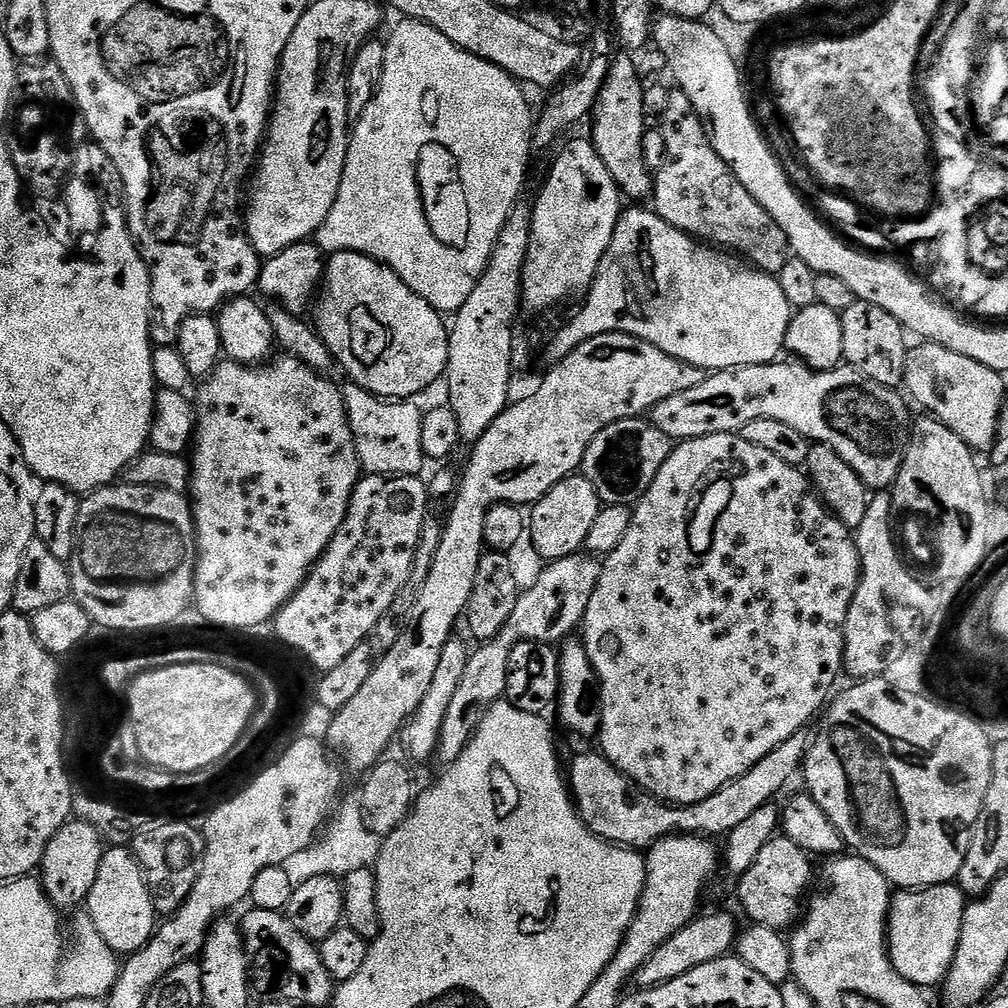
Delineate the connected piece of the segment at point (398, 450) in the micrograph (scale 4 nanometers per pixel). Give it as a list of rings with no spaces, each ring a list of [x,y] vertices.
[[[351,382],[345,385],[342,388],[344,405],[361,469],[369,476],[420,476],[426,465],[422,450],[421,409],[416,409],[412,402],[375,396],[373,392]]]

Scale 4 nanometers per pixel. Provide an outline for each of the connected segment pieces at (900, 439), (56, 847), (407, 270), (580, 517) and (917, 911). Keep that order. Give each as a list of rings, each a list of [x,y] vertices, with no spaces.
[[[803,362],[780,363],[747,364],[741,368],[713,371],[691,390],[682,390],[682,394],[673,394],[671,398],[662,398],[662,402],[650,410],[650,422],[672,441],[679,442],[706,438],[710,434],[738,434],[746,422],[755,422],[757,418],[774,418],[774,422],[786,422],[786,426],[798,430],[798,434],[805,436],[809,442],[827,445],[830,450],[834,450],[842,461],[853,468],[867,489],[891,489],[898,478],[906,437],[910,432],[905,397],[900,397],[901,393],[897,389],[882,386],[847,366],[816,371]]]
[[[73,818],[50,838],[50,846],[46,846],[46,854],[38,869],[39,879],[44,885],[44,893],[51,898],[57,909],[76,908],[85,903],[94,886],[94,878],[98,878],[98,866],[106,851],[106,840],[99,830],[85,820]]]
[[[407,18],[399,21],[401,24],[386,36],[384,49],[386,50],[386,62],[382,66],[382,78],[376,88],[376,96],[366,106],[364,113],[355,121],[350,132],[348,142],[348,157],[342,174],[342,186],[338,190],[338,198],[326,214],[326,222],[320,227],[314,237],[317,244],[325,254],[334,252],[361,252],[370,258],[379,260],[414,290],[430,306],[434,306],[441,314],[455,314],[460,309],[462,302],[470,298],[470,290],[482,278],[482,274],[488,265],[490,254],[498,242],[498,234],[502,226],[507,222],[512,209],[521,199],[520,191],[524,188],[524,175],[528,172],[528,155],[534,152],[532,146],[532,125],[534,123],[534,108],[528,105],[524,97],[525,89],[514,77],[508,75],[490,61],[478,58],[450,42],[446,34],[438,34],[434,26],[423,24],[417,20]]]
[[[583,474],[567,476],[558,486],[554,486],[536,504],[531,505],[526,520],[526,536],[532,540],[532,548],[544,562],[561,560],[577,555],[584,548],[586,534],[590,534],[594,518],[598,518],[602,505],[598,490],[590,486]]]
[[[955,883],[941,884],[938,888],[897,891],[888,910],[887,922],[888,957],[894,970],[911,984],[939,985],[947,976],[958,950],[965,907],[964,891]]]

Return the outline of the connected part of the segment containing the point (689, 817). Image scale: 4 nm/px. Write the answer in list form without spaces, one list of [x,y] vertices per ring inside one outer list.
[[[804,730],[796,732],[790,738],[786,738],[786,742],[782,742],[782,746],[770,750],[770,754],[766,754],[766,758],[762,758],[762,762],[758,762],[753,768],[746,770],[746,774],[742,774],[742,778],[722,786],[714,794],[710,794],[710,798],[702,798],[702,802],[685,804],[683,806],[669,806],[663,800],[658,800],[655,796],[651,796],[650,793],[637,788],[631,780],[622,775],[604,755],[596,750],[578,753],[573,758],[572,765],[569,768],[567,765],[566,780],[570,785],[570,795],[576,805],[576,810],[580,813],[580,818],[584,821],[584,825],[593,834],[599,836],[602,840],[607,840],[609,844],[618,844],[629,850],[647,850],[652,845],[657,844],[662,837],[673,834],[702,836],[705,838],[727,837],[728,832],[734,830],[734,826],[739,826],[749,814],[754,814],[761,806],[766,806],[770,802],[775,801],[777,799],[775,796],[795,776],[797,779],[809,747],[809,733]]]

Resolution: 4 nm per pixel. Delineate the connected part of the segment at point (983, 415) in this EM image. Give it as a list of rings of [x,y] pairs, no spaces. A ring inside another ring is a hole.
[[[920,342],[906,358],[903,387],[908,388],[907,395],[912,395],[927,415],[954,430],[969,448],[988,450],[996,442],[1000,412],[1006,407],[1004,380],[1001,373],[990,370],[990,366],[982,366],[982,362],[974,362],[974,358],[962,358],[962,354],[954,354],[954,350]]]

